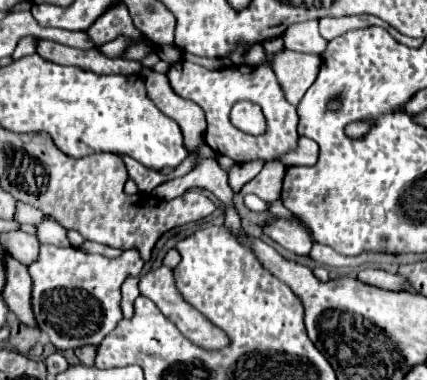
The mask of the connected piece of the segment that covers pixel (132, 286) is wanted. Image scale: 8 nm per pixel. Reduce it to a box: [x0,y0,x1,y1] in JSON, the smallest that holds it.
[124,276,140,318]

